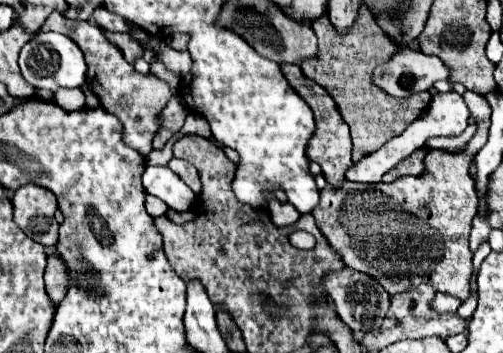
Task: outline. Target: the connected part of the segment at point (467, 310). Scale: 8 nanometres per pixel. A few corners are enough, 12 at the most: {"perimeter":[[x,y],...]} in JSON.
{"perimeter":[[476,273],[472,277],[472,297],[458,307],[458,315],[470,319],[476,309]]}

